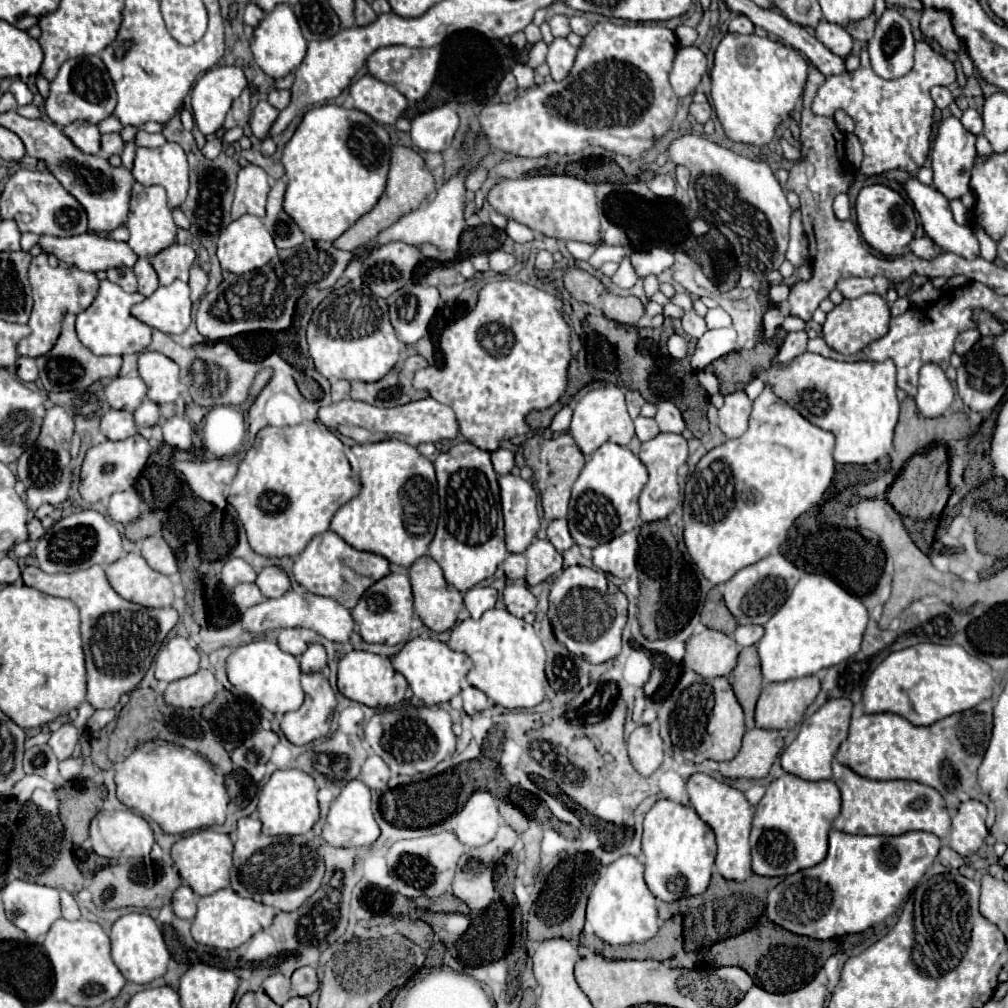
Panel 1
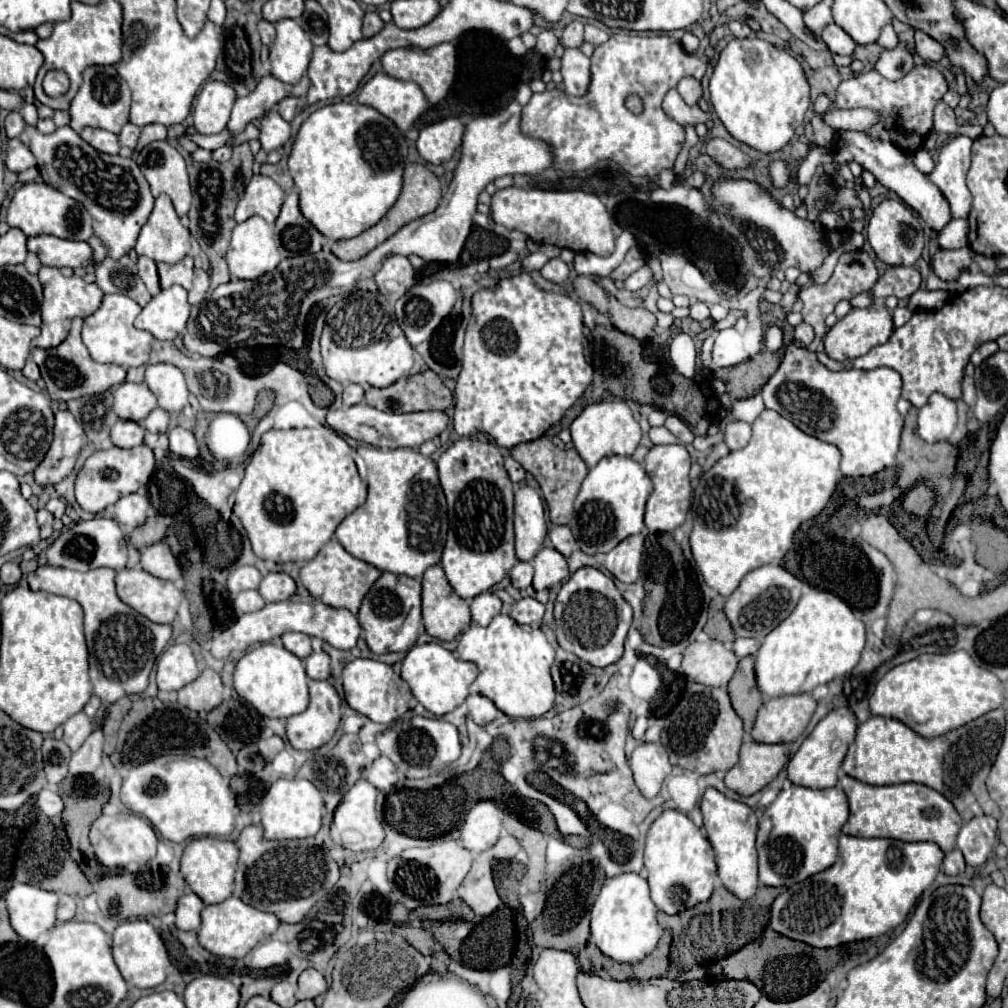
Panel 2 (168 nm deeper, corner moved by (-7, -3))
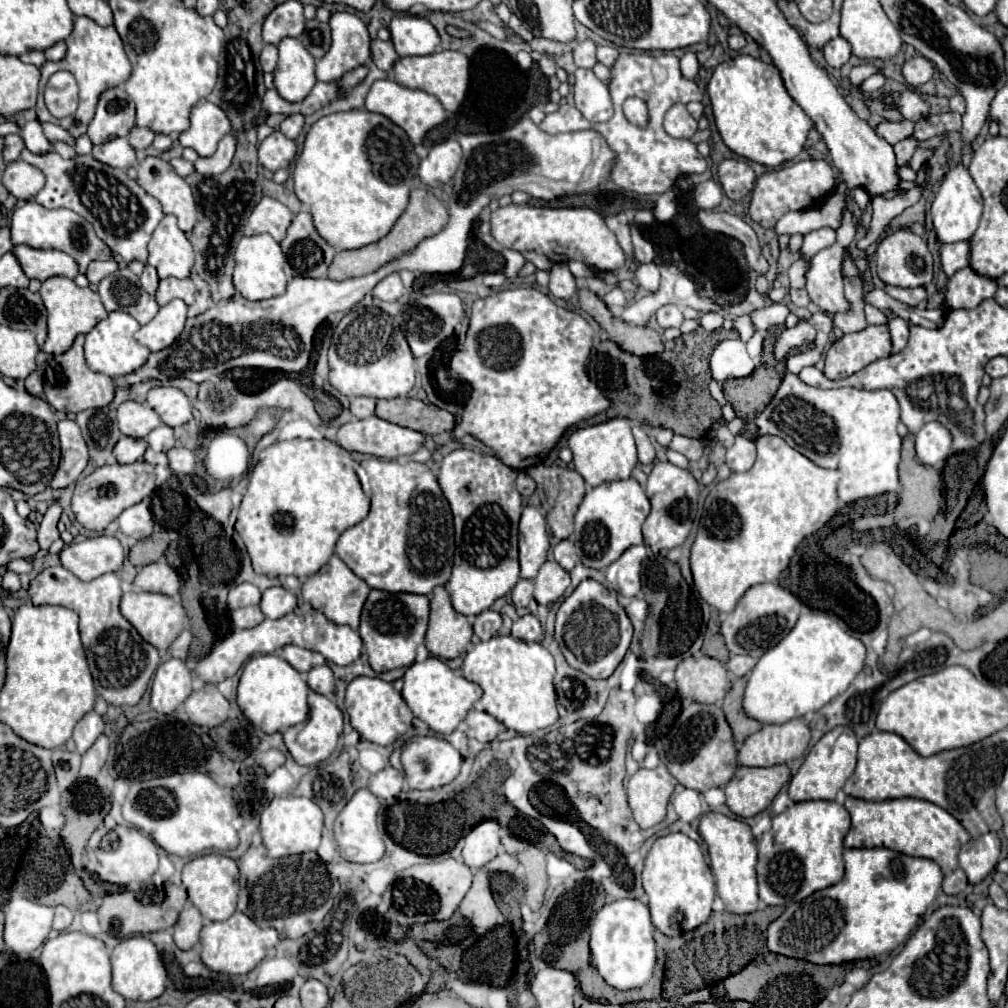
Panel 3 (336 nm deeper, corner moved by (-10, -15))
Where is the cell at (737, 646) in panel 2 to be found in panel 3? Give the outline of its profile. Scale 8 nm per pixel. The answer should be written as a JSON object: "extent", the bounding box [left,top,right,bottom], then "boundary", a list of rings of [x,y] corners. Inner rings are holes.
{"extent":[726,656,756,676],"boundary":[[[730,656],[730,660],[726,662],[726,668],[734,676],[746,676],[754,666],[756,666],[756,658],[752,656]]]}

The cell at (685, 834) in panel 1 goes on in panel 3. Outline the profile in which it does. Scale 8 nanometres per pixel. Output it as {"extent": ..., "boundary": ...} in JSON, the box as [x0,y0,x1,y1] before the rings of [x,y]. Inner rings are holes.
{"extent":[642,832,716,936],"boundary":[[[672,832],[656,838],[652,844],[642,872],[642,884],[648,894],[648,906],[654,926],[666,936],[678,936],[680,930],[688,932],[708,920],[716,894],[714,876],[704,860],[696,840],[682,832]]]}

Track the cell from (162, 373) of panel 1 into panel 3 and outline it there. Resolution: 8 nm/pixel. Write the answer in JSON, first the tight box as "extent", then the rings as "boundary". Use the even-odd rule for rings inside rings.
{"extent":[146,386,192,428],"boundary":[[[154,386],[146,398],[148,406],[158,412],[164,424],[176,428],[192,420],[192,404],[188,396],[172,386]]]}

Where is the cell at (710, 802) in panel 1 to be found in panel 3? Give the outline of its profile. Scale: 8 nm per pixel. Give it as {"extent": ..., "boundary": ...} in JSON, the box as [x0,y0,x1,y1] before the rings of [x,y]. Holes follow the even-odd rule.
{"extent":[698,812,758,914],"boundary":[[[708,812],[700,818],[698,828],[702,840],[708,846],[712,872],[716,876],[718,896],[726,908],[734,914],[750,914],[758,908],[758,884],[756,884],[756,838],[744,820],[730,818],[718,812]]]}

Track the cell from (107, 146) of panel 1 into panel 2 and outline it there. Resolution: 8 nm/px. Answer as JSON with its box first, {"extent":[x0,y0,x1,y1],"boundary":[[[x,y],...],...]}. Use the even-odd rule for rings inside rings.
{"extent":[119,122,141,148],"boundary":[[[129,122],[129,124],[125,124],[123,130],[119,132],[119,140],[121,140],[123,146],[135,148],[135,146],[137,146],[137,140],[139,140],[139,134],[141,134],[141,128]]]}

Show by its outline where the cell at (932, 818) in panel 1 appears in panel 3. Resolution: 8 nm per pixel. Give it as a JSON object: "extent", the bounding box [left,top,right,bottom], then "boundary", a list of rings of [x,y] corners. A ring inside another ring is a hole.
{"extent":[844,798,970,874],"boundary":[[[846,798],[846,810],[852,816],[852,828],[844,838],[845,848],[876,848],[884,846],[908,856],[934,860],[944,874],[958,866],[958,850],[970,840],[962,824],[944,808],[918,798],[896,798],[884,802],[868,802],[860,798]]]}

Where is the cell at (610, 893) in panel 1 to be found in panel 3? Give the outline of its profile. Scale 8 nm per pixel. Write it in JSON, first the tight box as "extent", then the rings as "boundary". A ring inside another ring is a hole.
{"extent":[590,898,656,990],"boundary":[[[622,898],[602,906],[594,916],[590,927],[591,964],[596,966],[600,976],[618,990],[640,988],[646,984],[656,966],[656,942],[654,924],[650,920],[650,910],[636,898]]]}

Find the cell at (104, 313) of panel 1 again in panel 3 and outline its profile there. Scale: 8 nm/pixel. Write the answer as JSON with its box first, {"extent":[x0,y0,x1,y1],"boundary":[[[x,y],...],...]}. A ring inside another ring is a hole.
{"extent":[86,310,150,378],"boundary":[[[114,310],[108,314],[106,320],[98,322],[88,334],[86,334],[86,362],[90,366],[90,370],[94,372],[102,372],[108,374],[112,378],[120,378],[120,376],[128,376],[130,372],[136,372],[138,368],[142,368],[142,364],[146,364],[150,350],[142,344],[136,342],[134,334],[140,330],[140,324],[136,318],[132,318],[128,312],[122,310]]]}

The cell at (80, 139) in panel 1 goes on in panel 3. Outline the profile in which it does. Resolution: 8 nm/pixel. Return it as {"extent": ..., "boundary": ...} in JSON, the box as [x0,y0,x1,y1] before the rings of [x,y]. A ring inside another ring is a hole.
{"extent":[92,138,138,170],"boundary":[[[114,138],[114,140],[108,140],[106,144],[94,146],[92,156],[112,168],[122,168],[122,170],[136,166],[138,162],[136,152],[130,148],[126,138]]]}

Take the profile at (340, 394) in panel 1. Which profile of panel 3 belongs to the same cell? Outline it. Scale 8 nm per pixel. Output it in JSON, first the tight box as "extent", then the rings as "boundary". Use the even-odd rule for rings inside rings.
{"extent":[350,398,376,418],"boundary":[[[352,398],[350,412],[354,418],[368,418],[374,414],[376,400],[374,398]]]}

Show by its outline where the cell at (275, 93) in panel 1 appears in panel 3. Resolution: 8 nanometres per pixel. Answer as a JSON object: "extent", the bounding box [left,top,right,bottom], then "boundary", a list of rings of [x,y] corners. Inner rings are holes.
{"extent":[280,114,304,140],"boundary":[[[292,114],[292,116],[288,116],[288,118],[280,124],[280,132],[282,132],[284,136],[296,140],[296,136],[298,136],[300,130],[302,130],[302,126],[304,126],[304,116],[302,116],[302,114]]]}

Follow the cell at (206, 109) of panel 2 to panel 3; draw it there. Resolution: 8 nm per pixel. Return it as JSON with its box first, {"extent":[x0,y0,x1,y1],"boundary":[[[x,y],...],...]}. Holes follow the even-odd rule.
{"extent":[178,100,230,156],"boundary":[[[200,100],[190,114],[190,128],[178,136],[182,146],[194,148],[200,156],[212,156],[224,134],[230,132],[230,120],[222,108]]]}

